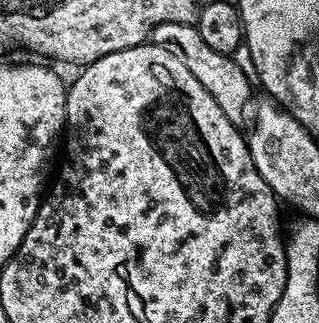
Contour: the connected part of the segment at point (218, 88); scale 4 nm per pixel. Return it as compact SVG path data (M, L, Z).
M176 22L157 24L157 28L151 30L149 42L153 46L166 46L169 52L173 52L173 56L177 56L181 60L181 64L185 64L185 68L189 68L189 72L193 72L193 76L197 76L197 80L201 80L205 92L209 92L209 96L213 96L213 100L217 100L217 104L221 104L221 112L225 112L225 116L229 116L231 122L239 124L242 123L241 120L246 114L248 117L249 107L252 105L252 79L249 77L248 71L246 69L243 71L234 62L236 59L232 55L222 54L209 48L209 44L205 44L205 40L201 40L198 25L190 26Z

